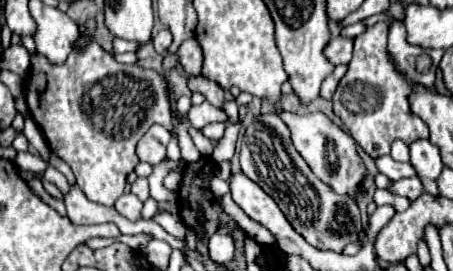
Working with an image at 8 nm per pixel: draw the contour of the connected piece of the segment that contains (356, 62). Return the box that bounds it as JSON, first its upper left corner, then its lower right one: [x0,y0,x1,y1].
[332,21,428,159]

